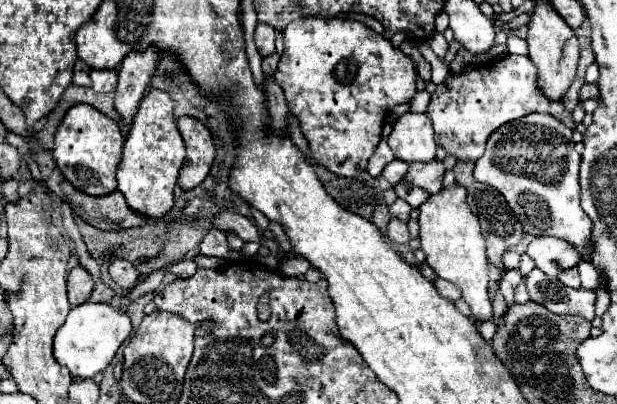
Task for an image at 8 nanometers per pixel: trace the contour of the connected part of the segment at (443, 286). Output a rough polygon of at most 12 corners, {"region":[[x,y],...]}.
{"region":[[436,279],[438,293],[450,301],[462,297],[460,289],[444,279]]}

